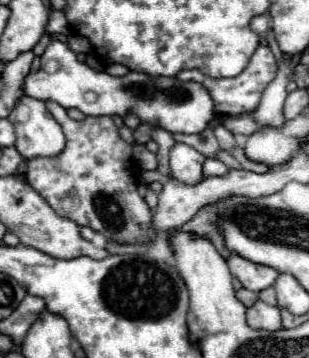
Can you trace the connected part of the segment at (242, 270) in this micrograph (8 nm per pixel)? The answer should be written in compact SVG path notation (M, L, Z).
M231 255L227 259L227 265L229 265L231 273L243 283L243 287L249 291L255 291L255 293L271 287L275 283L275 279L279 277L279 271L275 271L273 267L251 263L239 255Z

